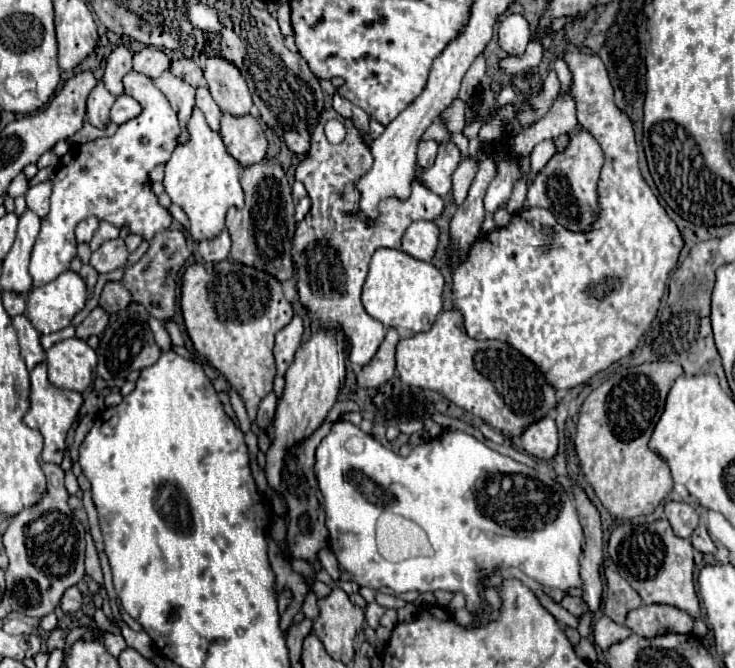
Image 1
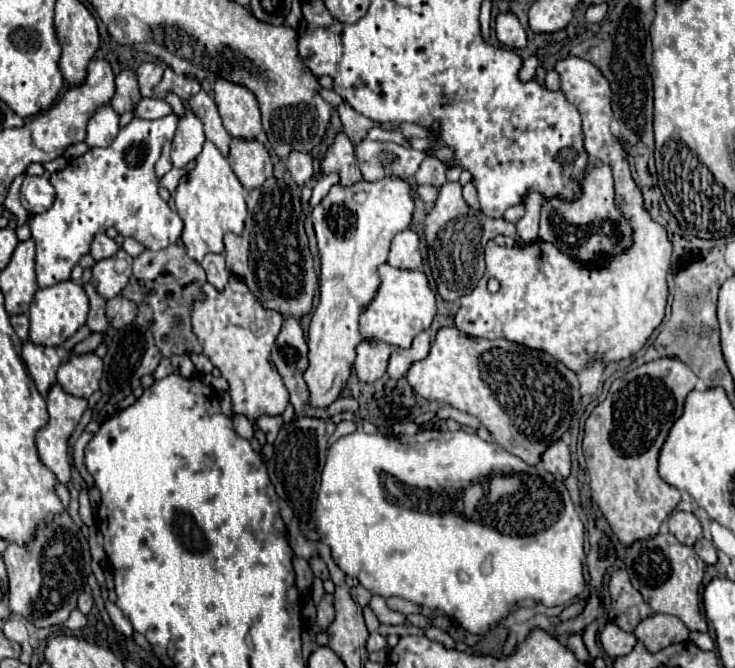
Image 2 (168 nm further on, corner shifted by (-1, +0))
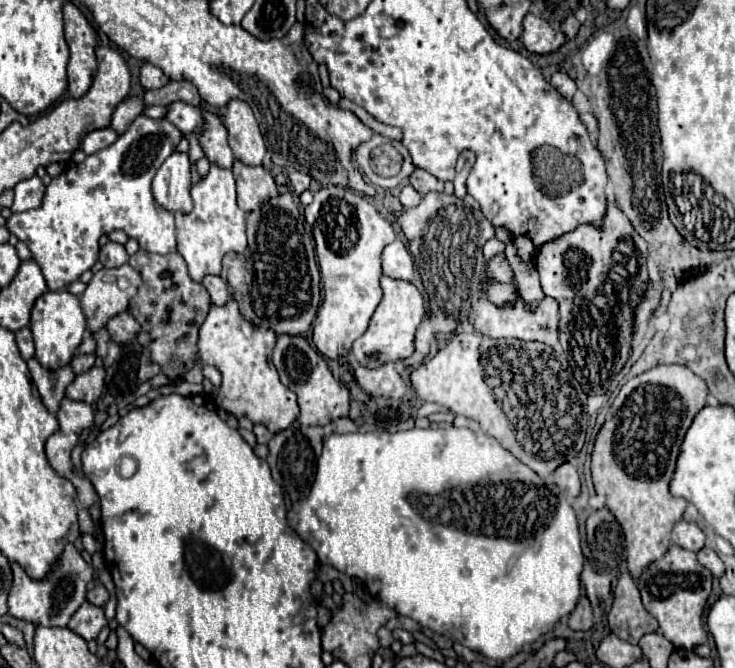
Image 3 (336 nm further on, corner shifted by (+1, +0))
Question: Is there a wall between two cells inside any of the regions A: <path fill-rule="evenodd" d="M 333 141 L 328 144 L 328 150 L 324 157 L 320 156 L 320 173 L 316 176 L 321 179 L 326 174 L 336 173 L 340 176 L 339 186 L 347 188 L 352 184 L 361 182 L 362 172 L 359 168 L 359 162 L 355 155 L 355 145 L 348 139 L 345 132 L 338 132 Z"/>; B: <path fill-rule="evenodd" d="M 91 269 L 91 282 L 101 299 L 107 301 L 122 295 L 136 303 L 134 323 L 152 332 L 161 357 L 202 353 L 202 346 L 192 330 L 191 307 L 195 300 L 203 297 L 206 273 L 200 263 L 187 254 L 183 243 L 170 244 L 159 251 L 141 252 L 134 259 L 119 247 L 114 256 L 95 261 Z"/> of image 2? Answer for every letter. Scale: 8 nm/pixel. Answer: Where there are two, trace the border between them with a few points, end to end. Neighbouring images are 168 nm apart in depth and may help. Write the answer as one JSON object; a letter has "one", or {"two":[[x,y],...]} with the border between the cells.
{"A":"one","B":{"two":[[133,259],[130,277],[121,294]]}}

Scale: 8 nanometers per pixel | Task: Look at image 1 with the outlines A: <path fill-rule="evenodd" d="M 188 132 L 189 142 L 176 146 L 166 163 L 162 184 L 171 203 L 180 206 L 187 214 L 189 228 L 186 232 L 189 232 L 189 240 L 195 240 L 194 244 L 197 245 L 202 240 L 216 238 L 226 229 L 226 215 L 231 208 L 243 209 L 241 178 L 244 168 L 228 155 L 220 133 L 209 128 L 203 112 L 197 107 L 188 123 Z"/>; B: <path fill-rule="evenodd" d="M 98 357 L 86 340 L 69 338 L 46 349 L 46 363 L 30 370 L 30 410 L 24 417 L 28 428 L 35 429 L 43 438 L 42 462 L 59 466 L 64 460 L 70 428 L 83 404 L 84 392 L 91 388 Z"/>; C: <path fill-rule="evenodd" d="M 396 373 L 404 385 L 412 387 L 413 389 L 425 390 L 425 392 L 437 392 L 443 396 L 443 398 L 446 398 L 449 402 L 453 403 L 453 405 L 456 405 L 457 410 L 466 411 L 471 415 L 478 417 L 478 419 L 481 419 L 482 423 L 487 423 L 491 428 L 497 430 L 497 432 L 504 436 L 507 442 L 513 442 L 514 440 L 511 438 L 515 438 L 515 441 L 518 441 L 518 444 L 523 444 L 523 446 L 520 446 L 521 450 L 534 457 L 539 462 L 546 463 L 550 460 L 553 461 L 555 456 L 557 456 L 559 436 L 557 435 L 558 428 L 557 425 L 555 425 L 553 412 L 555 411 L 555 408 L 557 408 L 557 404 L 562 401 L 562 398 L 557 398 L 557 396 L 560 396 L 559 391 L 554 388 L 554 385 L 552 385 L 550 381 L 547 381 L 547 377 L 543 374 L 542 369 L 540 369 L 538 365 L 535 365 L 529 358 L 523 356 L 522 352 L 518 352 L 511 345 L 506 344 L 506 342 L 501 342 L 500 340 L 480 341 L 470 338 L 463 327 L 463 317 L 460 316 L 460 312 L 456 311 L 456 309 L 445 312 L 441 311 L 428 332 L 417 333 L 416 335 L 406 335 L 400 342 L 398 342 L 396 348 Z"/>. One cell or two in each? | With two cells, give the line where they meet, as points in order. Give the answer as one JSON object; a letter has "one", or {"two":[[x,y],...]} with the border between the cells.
{"A":"one","B":{"two":[[46,363],[47,378],[54,385],[83,394]]},"C":{"two":[[552,414],[550,413],[533,423],[518,440]]}}

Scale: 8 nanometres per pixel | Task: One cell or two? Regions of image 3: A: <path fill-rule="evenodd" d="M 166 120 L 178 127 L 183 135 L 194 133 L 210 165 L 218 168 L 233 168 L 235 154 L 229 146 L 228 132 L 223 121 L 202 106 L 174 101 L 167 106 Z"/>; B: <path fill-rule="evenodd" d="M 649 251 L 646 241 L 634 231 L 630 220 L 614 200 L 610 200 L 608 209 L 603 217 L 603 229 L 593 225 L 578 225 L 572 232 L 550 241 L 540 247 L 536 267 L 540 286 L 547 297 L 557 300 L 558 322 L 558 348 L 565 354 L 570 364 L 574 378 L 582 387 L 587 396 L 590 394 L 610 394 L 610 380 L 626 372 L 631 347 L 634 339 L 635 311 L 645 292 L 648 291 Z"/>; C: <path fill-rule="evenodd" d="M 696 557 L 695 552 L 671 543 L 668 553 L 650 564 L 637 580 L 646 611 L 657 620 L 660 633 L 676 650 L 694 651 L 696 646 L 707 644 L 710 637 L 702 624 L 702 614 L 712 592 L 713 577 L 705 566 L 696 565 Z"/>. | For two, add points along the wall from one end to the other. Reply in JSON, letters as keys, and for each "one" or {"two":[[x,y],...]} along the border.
{"A":{"two":[[203,109],[204,126],[197,135]]},"B":"one","C":"one"}

